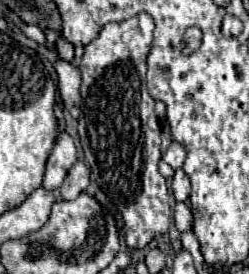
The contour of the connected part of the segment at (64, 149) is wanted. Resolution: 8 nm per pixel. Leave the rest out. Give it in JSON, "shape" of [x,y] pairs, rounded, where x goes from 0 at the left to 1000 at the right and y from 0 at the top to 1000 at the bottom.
{"shape":[[[245,482],[221,511],[205,569],[189,577],[189,620],[173,679],[197,693],[229,693],[277,628],[277,613],[309,591],[309,540],[293,504],[269,482]]]}

